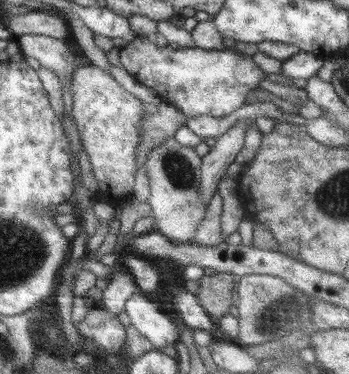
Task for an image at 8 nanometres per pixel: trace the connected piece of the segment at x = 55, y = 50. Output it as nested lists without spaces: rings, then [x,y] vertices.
[[[35,34],[18,36],[16,40],[24,57],[33,57],[43,67],[51,69],[70,93],[72,71],[76,68],[73,65],[76,54],[71,54],[67,40]]]

